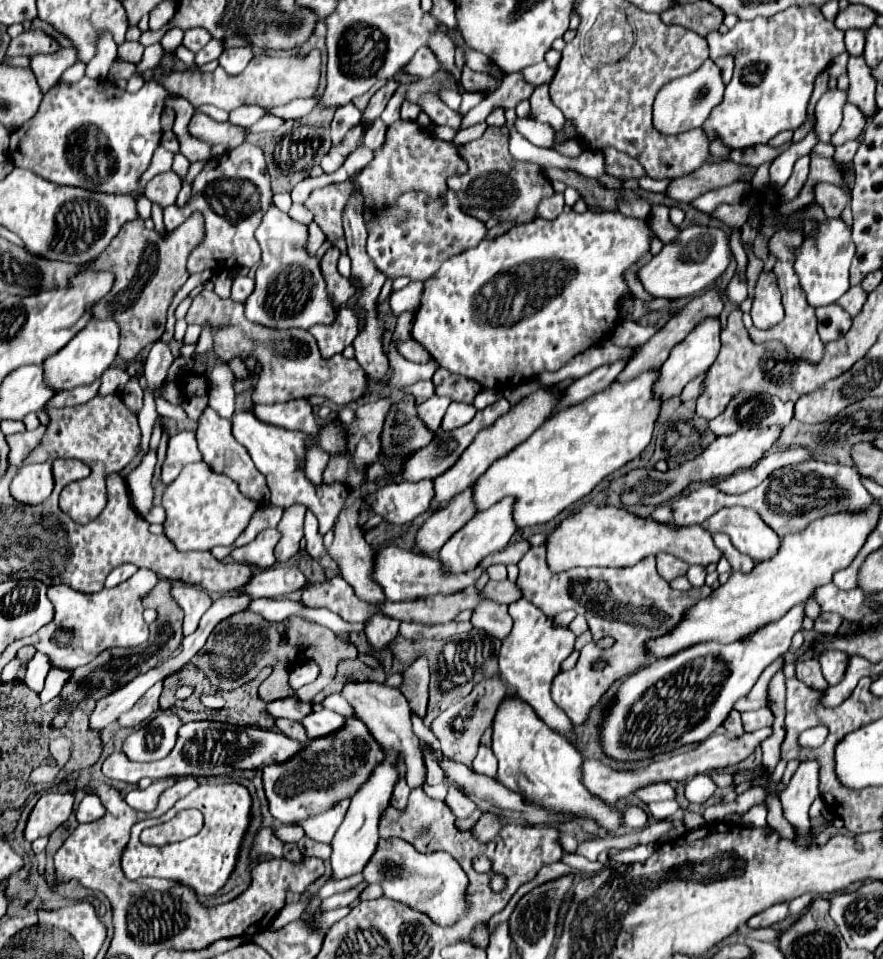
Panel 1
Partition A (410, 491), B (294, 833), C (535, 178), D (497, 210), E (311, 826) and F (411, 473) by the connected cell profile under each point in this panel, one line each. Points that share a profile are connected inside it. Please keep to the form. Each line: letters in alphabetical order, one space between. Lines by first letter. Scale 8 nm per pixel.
A
B
C D
E
F

